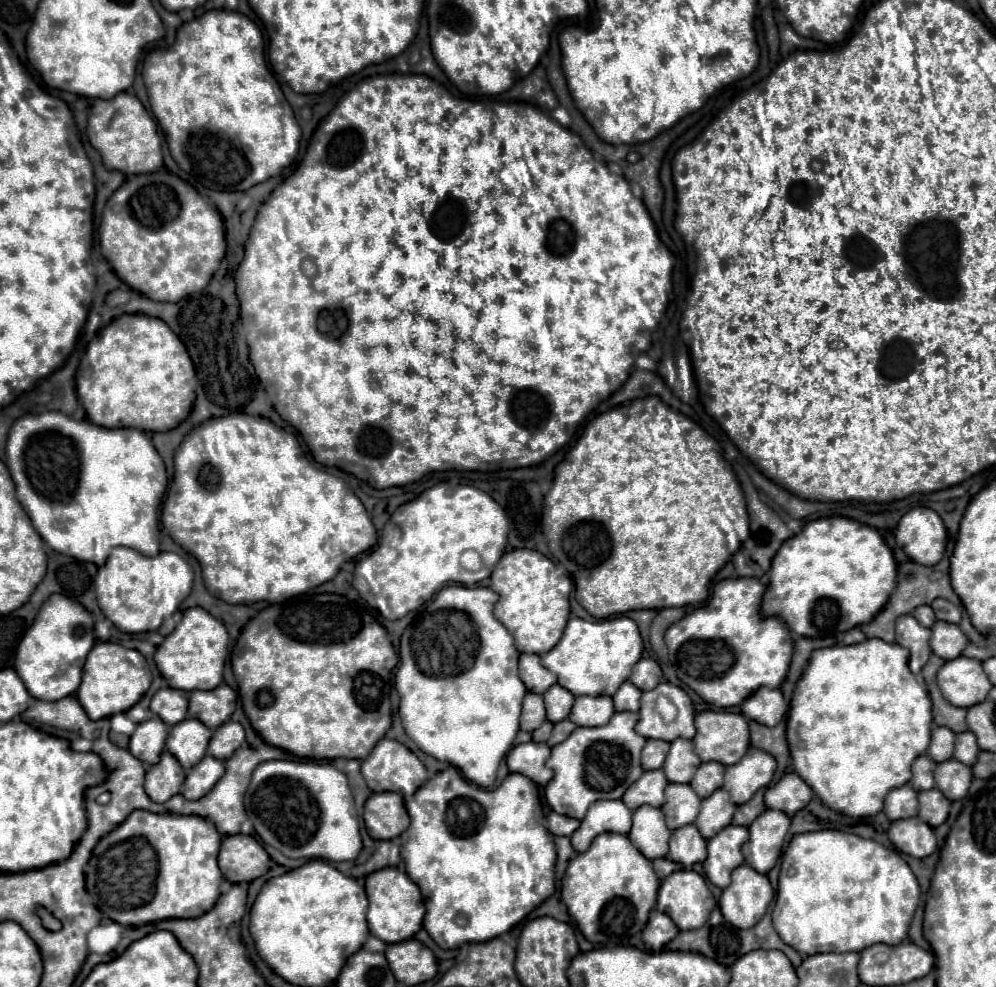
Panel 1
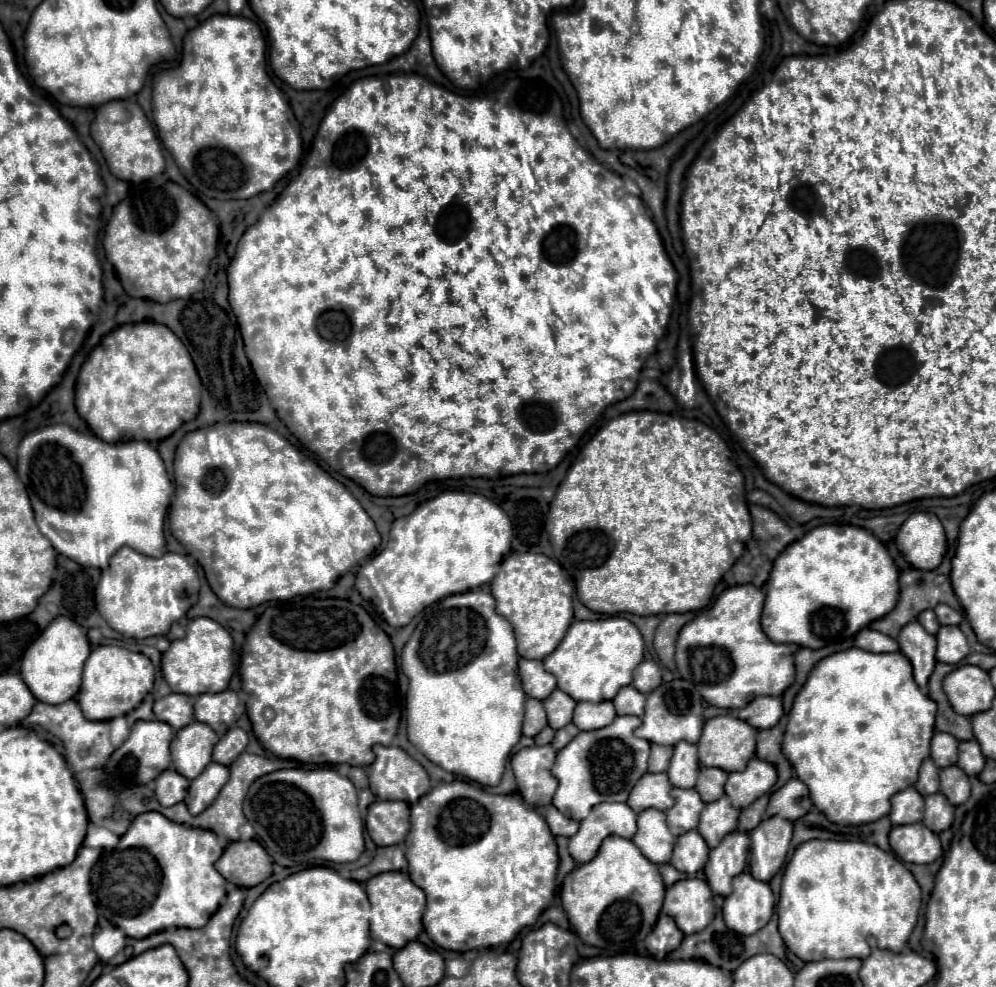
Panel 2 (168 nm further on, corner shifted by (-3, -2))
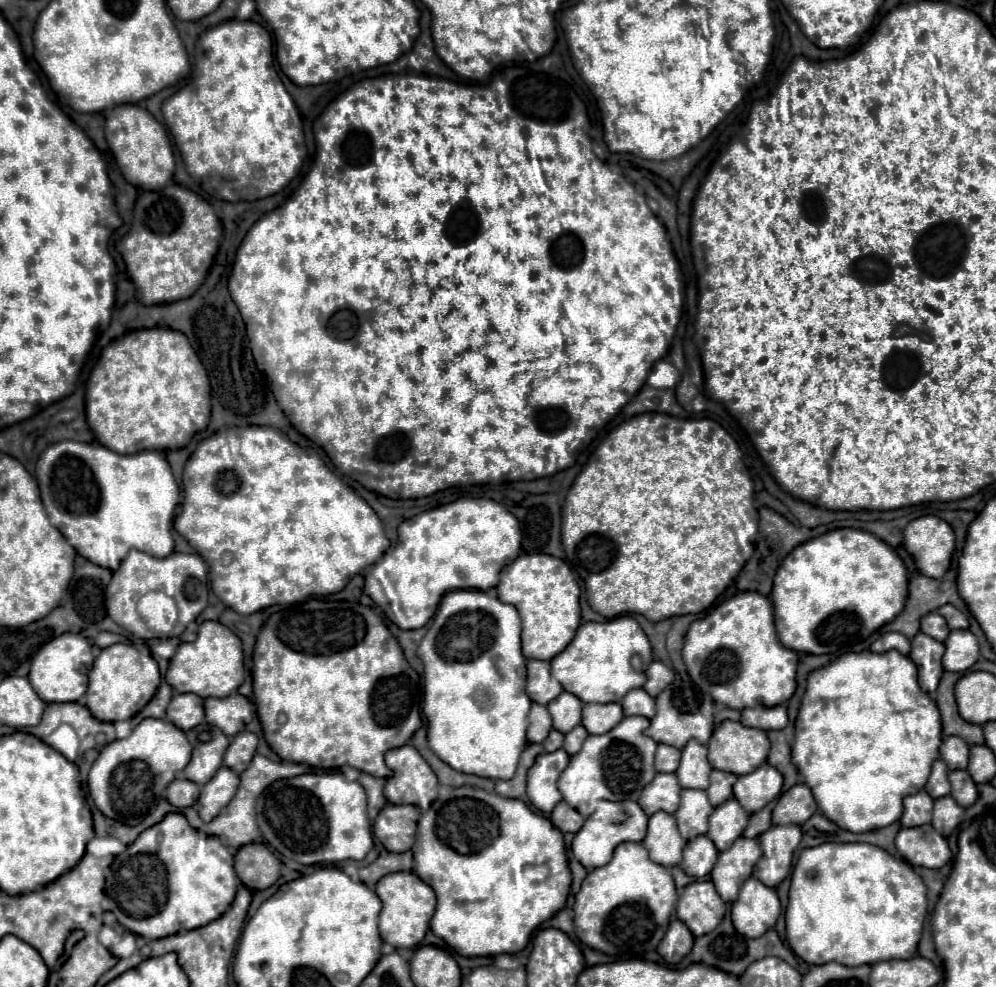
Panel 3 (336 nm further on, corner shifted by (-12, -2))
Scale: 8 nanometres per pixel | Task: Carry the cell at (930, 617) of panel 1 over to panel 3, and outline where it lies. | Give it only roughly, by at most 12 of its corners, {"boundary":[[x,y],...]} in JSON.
{"boundary":[[935,611],[921,619],[921,631],[945,641],[949,627]]}

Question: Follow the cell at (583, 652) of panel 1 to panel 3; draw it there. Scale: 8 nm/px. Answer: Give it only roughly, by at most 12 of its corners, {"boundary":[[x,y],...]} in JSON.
{"boundary":[[633,617],[581,623],[551,675],[583,703],[621,701],[653,659]]}

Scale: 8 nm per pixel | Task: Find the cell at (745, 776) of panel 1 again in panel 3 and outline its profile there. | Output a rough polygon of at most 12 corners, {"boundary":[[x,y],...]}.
{"boundary":[[769,763],[741,775],[733,795],[755,813],[781,793],[783,775]]}

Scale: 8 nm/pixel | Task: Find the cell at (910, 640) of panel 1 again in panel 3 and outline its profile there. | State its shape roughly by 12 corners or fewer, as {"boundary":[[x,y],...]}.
{"boundary":[[917,633],[911,661],[919,687],[933,693],[943,675],[943,643]]}

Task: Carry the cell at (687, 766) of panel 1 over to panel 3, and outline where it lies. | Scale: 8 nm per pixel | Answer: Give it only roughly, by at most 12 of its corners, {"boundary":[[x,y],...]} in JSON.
{"boundary":[[707,745],[683,747],[677,775],[681,787],[707,789]]}

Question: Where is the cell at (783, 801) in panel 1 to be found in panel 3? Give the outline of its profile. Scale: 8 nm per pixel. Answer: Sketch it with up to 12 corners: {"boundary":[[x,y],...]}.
{"boundary":[[799,783],[779,797],[773,825],[801,825],[817,803]]}

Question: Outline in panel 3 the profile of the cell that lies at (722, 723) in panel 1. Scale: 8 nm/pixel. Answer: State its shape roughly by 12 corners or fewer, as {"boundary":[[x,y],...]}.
{"boundary":[[723,721],[709,739],[715,769],[747,775],[765,763],[765,731]]}

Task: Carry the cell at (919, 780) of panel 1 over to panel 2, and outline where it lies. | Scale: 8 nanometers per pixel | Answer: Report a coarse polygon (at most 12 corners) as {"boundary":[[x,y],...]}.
{"boundary":[[932,759],[920,767],[916,789],[920,795],[938,791],[940,769]]}

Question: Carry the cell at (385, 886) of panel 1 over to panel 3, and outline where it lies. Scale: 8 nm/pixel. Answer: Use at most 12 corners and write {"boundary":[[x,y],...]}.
{"boundary":[[415,873],[374,889],[381,939],[413,949],[429,929],[435,893]]}

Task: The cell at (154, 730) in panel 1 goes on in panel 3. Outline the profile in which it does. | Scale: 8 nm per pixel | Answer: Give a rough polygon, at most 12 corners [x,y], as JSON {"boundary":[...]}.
{"boundary":[[143,719],[91,767],[99,811],[137,825],[191,759],[165,719]]}

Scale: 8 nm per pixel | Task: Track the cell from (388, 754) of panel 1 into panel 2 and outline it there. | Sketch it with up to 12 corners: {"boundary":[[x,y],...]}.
{"boundary":[[374,745],[368,767],[378,799],[414,805],[430,777],[404,749]]}

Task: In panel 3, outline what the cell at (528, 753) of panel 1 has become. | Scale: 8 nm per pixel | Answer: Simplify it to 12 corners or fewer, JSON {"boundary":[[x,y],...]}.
{"boundary":[[565,749],[537,755],[527,771],[527,797],[541,813],[561,801],[557,777]]}

